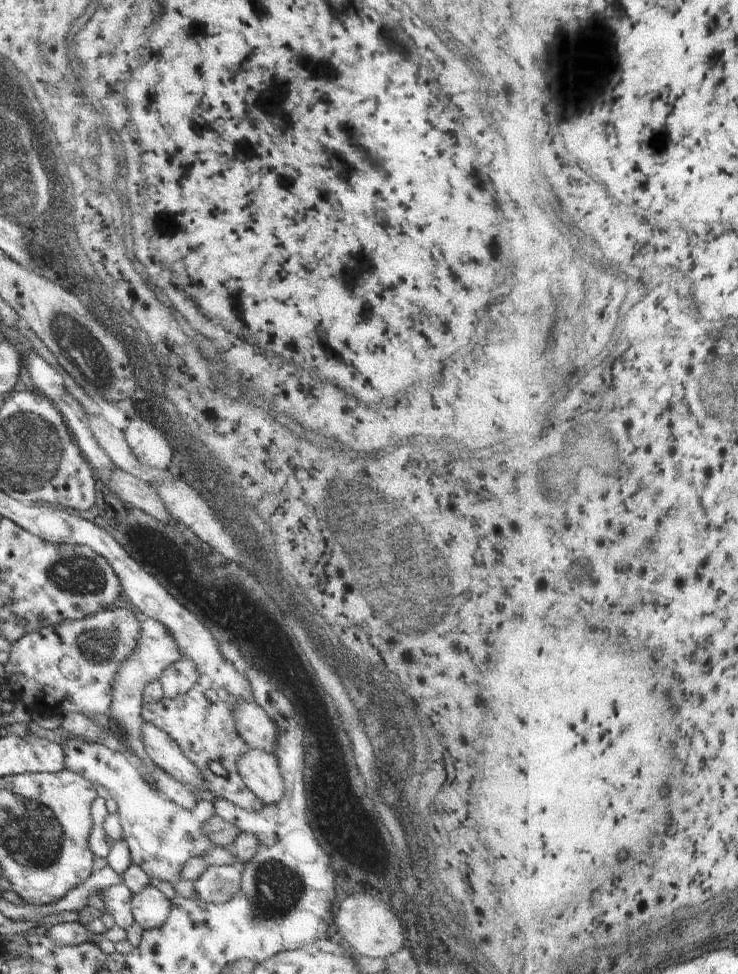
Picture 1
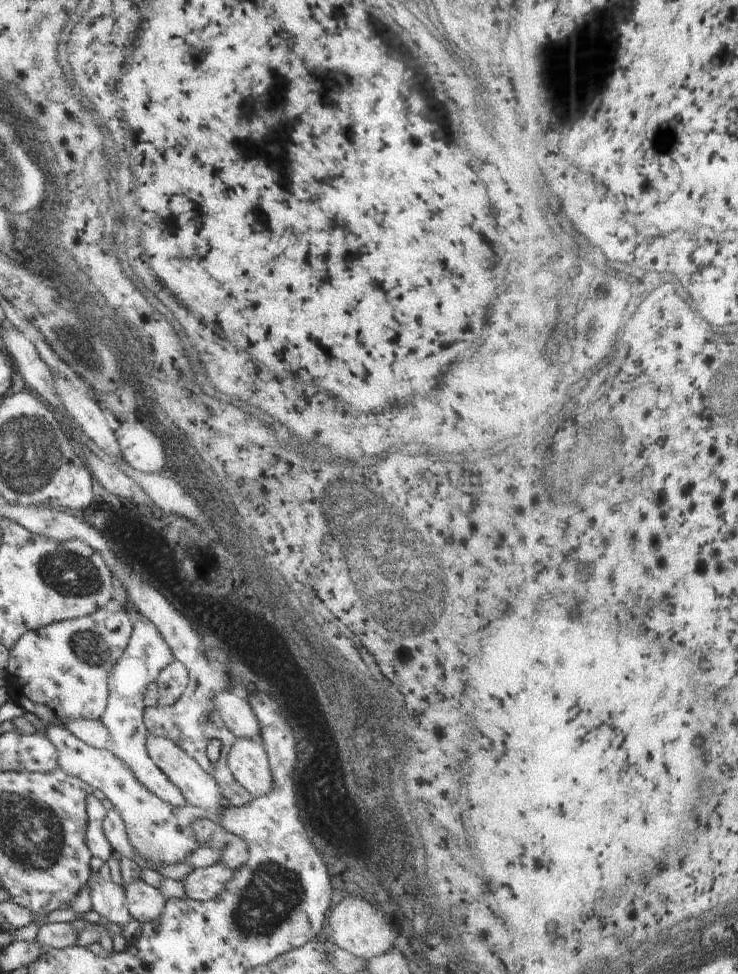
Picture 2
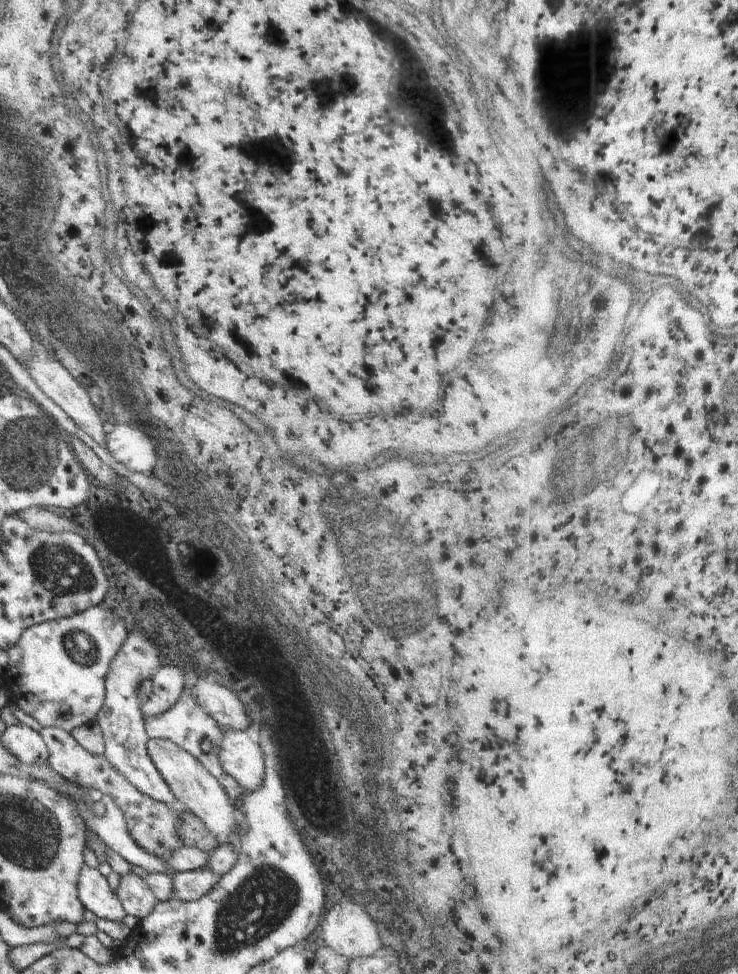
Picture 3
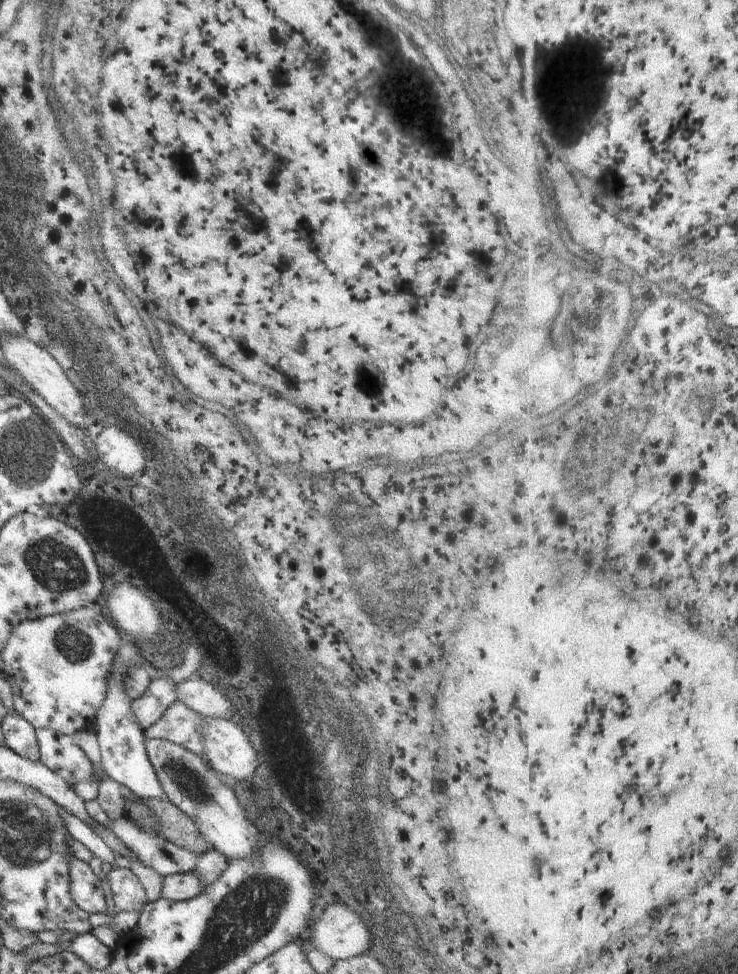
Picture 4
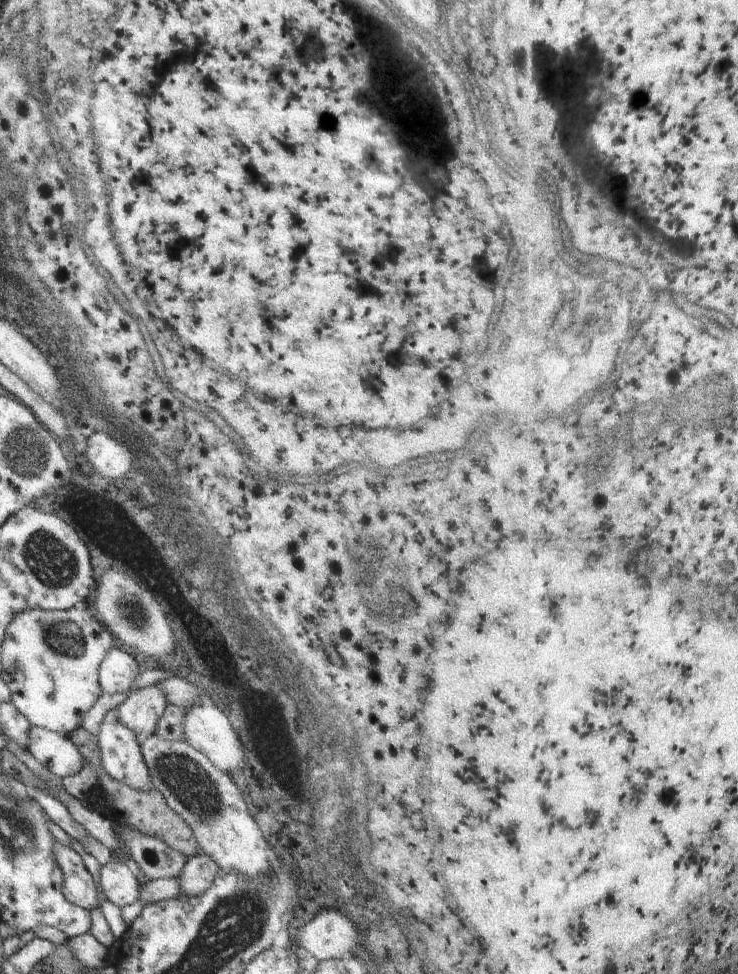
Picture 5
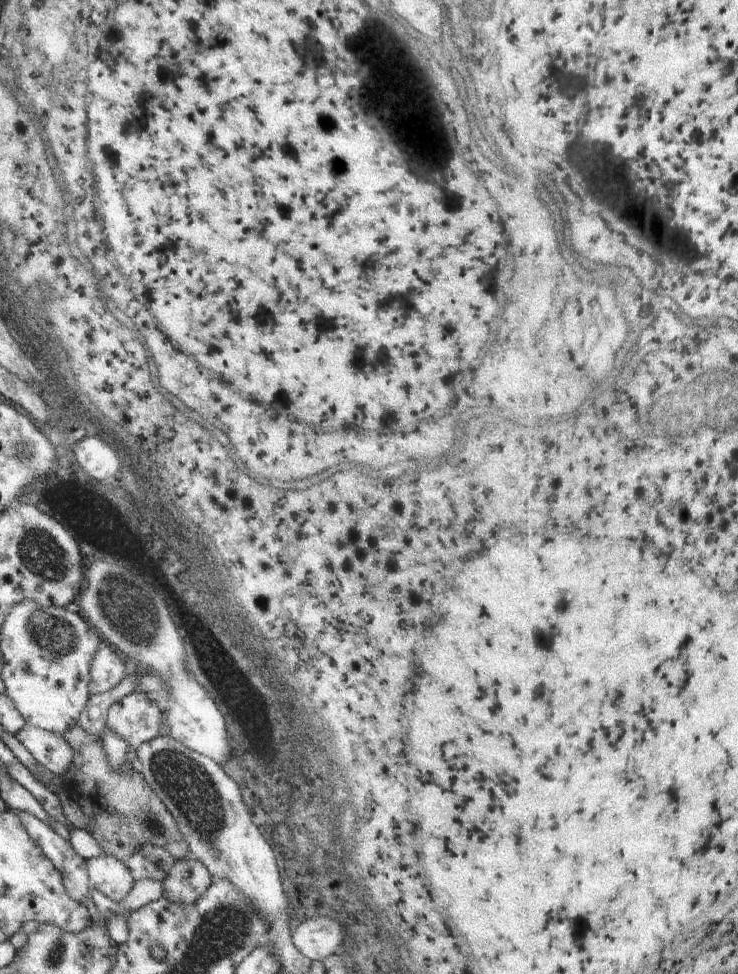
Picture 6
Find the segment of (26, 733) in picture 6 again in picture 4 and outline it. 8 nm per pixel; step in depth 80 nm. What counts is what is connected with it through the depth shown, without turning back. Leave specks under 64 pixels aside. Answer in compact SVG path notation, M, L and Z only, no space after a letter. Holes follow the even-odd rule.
M37 729L35 733L39 742L39 760L66 782L73 785L78 782L100 782L104 777L108 778L106 772L101 778L94 774L92 761L85 751L74 744L70 735L48 729Z

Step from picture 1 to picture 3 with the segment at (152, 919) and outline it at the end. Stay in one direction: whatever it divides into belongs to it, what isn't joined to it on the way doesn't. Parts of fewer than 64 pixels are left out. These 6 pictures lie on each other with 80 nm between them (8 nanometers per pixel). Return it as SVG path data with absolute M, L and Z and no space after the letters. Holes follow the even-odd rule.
M134 873L120 876L120 884L115 889L126 914L132 914L141 921L145 916L152 914L158 902L152 889L143 878Z

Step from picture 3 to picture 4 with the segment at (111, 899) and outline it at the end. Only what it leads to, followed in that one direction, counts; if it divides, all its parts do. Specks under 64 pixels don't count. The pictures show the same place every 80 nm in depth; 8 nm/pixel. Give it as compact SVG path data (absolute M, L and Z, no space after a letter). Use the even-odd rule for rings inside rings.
M73 856L69 866L71 899L88 914L108 914L102 881L87 862Z

